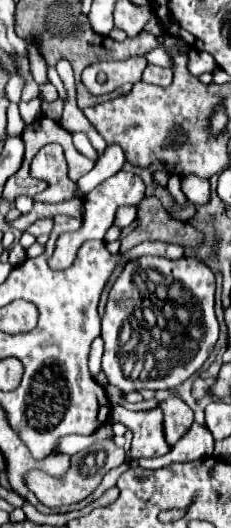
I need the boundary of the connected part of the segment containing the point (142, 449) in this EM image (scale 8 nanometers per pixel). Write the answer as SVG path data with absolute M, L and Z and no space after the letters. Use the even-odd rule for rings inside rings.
M112 406L111 420L123 423L133 433L131 460L153 458L169 452L167 442L155 442L155 436L163 436L163 414L159 408L146 411L131 411L123 406Z

